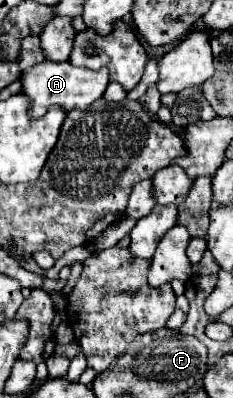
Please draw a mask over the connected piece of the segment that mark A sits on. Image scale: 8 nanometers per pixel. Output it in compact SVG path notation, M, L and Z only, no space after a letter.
M45 61L27 69L21 79L23 79L23 93L31 101L31 115L41 117L51 105L59 105L65 111L73 111L73 109L83 111L85 107L89 107L89 103L103 97L109 85L109 71L105 71L105 67L101 67L101 71L89 71L83 67L73 67L69 61L65 63Z

